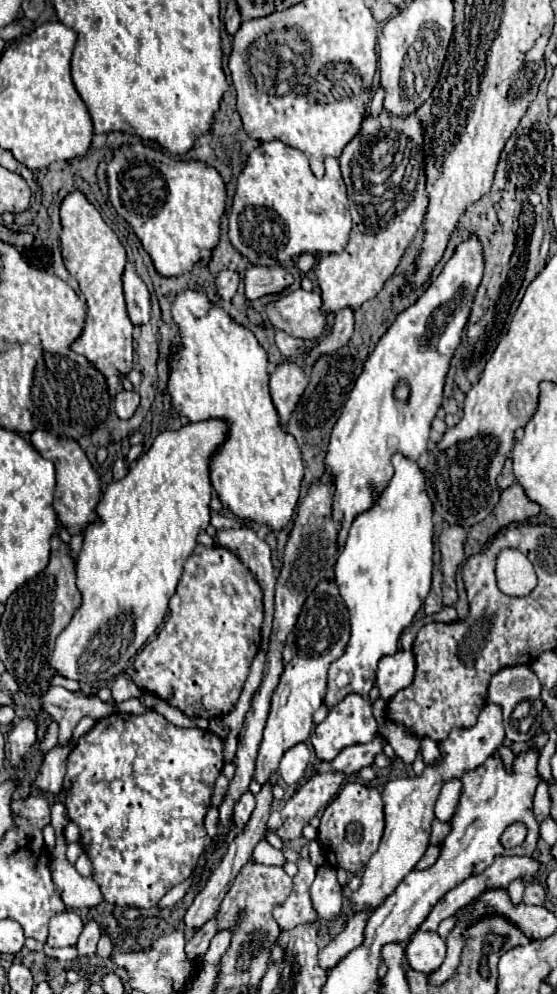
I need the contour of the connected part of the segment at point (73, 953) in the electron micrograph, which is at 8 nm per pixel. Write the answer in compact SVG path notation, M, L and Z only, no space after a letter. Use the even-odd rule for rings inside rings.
M44 943L43 952L51 959L75 959L78 956L76 946L53 948Z

